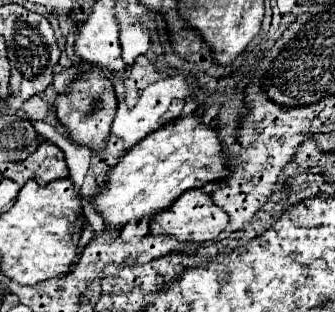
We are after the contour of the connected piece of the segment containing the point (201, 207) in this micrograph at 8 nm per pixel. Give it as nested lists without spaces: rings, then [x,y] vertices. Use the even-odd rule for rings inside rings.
[[[186,190],[182,196],[178,196],[178,200],[174,200],[174,204],[170,204],[170,208],[158,212],[158,216],[152,216],[150,232],[168,234],[180,240],[204,242],[204,240],[214,240],[226,228],[226,224],[228,224],[228,214],[214,204],[210,194],[202,190]]]

